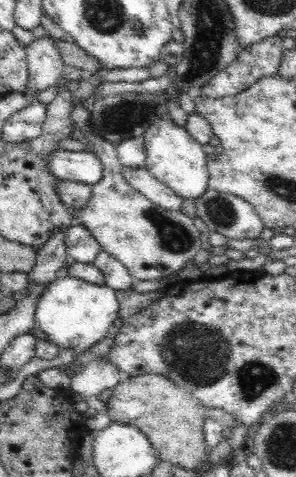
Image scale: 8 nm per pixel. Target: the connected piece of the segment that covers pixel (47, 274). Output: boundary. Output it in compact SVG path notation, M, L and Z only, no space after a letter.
M68 228L56 230L48 241L39 248L38 262L29 272L30 285L50 286L59 276L58 272L68 259L66 251L66 234Z

